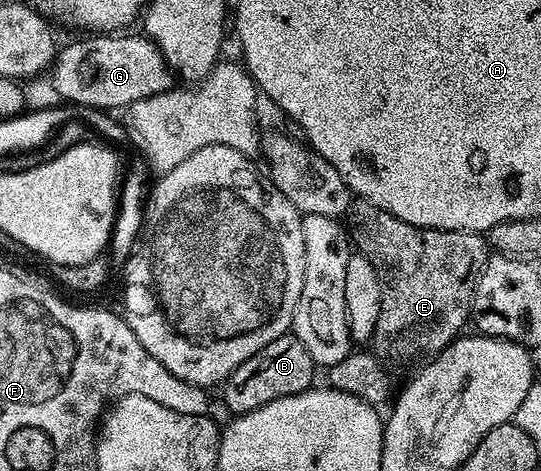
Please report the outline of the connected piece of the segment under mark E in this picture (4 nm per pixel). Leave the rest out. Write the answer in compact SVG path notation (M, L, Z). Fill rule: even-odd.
M357 199L349 208L347 230L352 246L376 265L381 278L381 312L377 332L371 340L378 356L386 360L405 359L409 350L417 351L432 339L452 341L466 330L473 310L473 294L491 254L484 234L475 231L436 231L407 225L407 221L399 221L399 217L379 209L379 205L371 205L366 199Z

